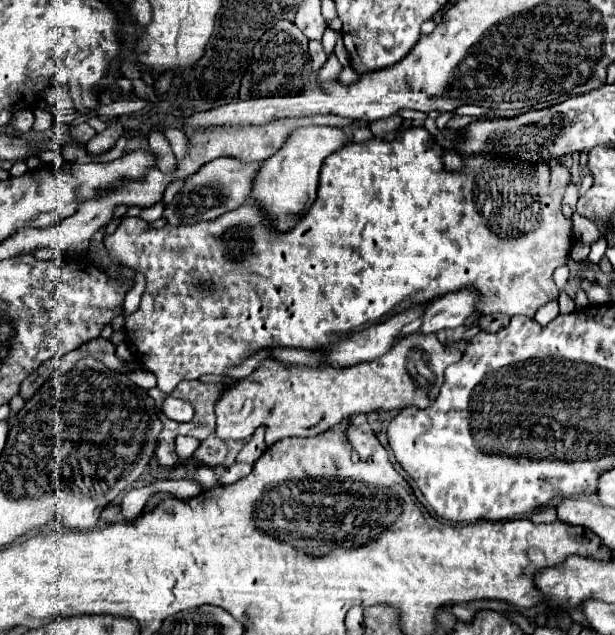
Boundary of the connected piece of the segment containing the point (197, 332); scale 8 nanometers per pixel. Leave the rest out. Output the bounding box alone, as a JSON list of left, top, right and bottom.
[104,126,572,394]

